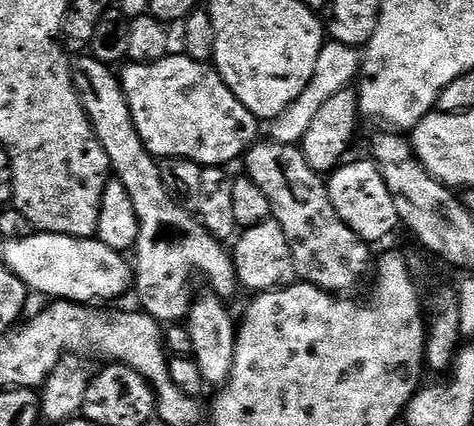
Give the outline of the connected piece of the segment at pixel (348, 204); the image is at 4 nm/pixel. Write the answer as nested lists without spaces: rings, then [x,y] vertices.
[[[373,160],[350,161],[338,166],[329,174],[326,190],[332,199],[332,207],[336,207],[336,215],[356,231],[360,240],[367,243],[382,241],[399,228],[400,222],[396,203],[392,203],[392,191],[388,191],[388,183],[384,183],[384,175]]]

